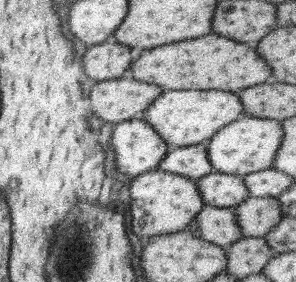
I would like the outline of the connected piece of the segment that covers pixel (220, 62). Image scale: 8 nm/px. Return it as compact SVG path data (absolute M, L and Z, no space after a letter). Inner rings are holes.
M213 32L187 42L144 49L139 58L131 63L127 75L167 91L199 89L239 92L245 87L273 80L270 66L258 55L255 45L237 42Z

